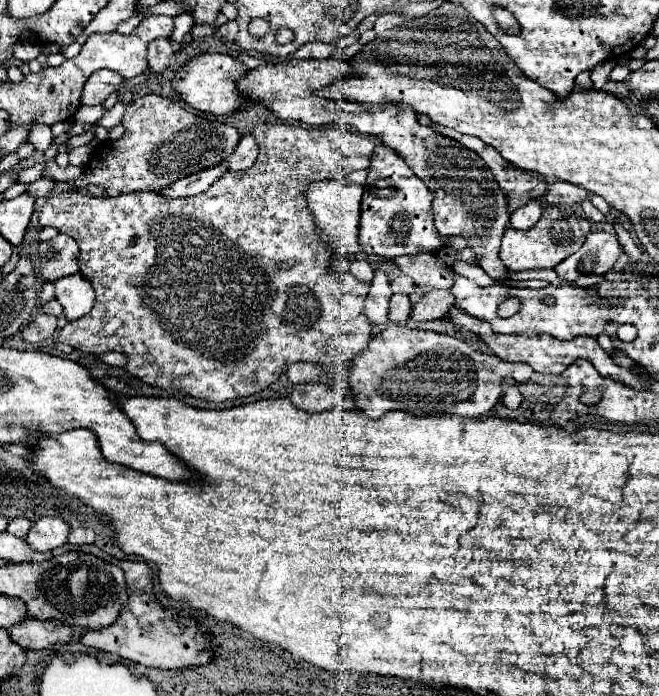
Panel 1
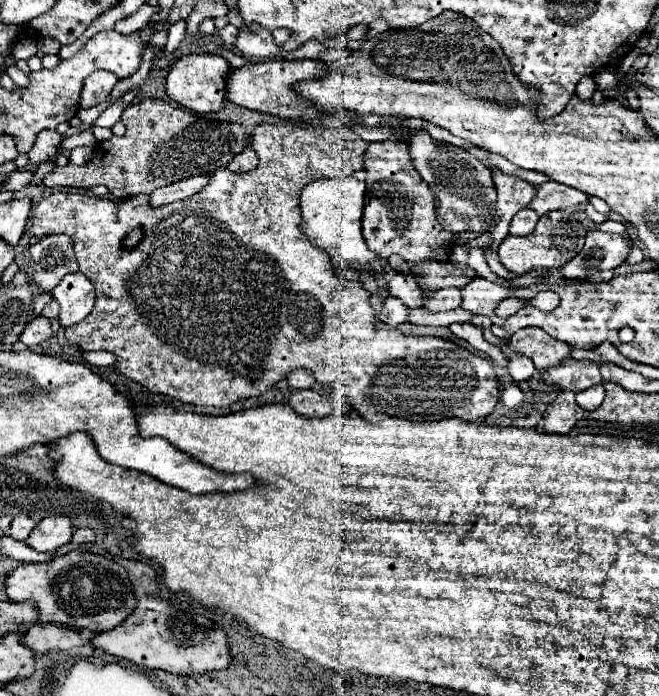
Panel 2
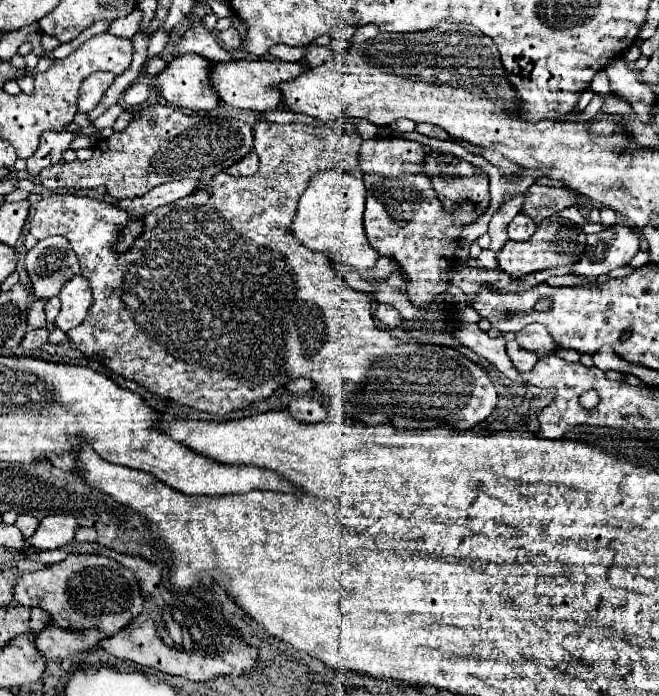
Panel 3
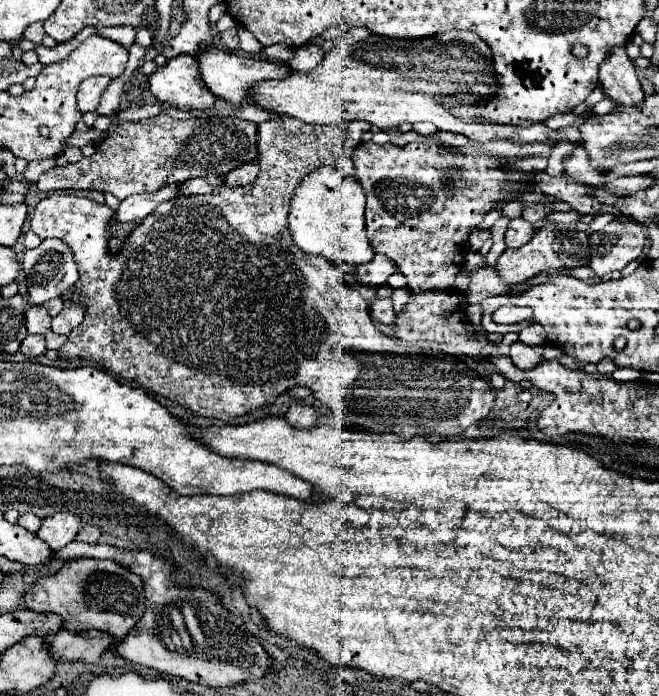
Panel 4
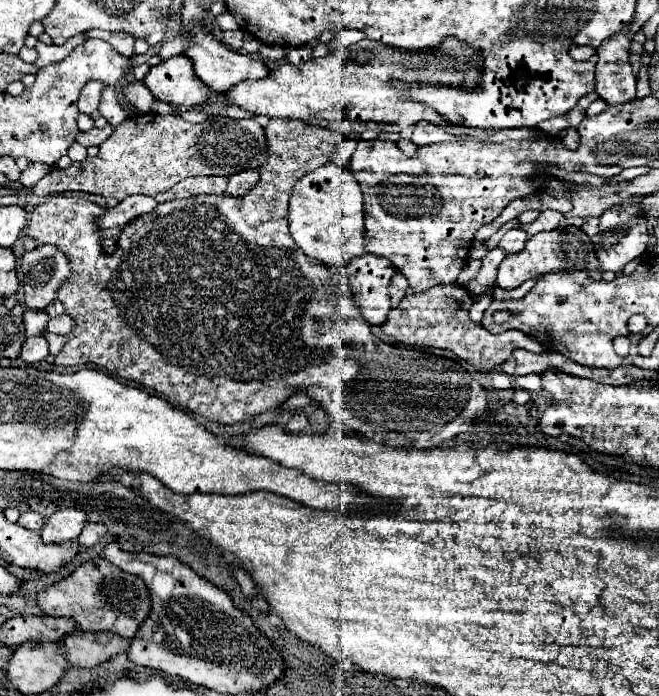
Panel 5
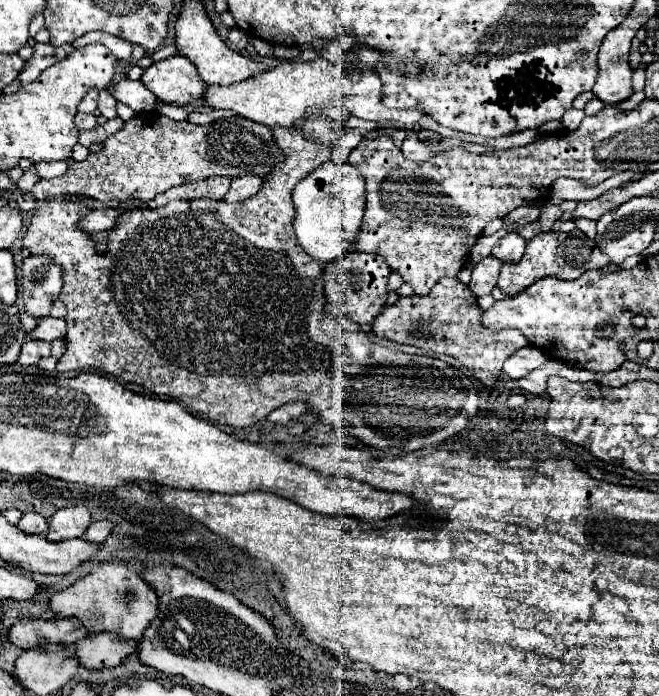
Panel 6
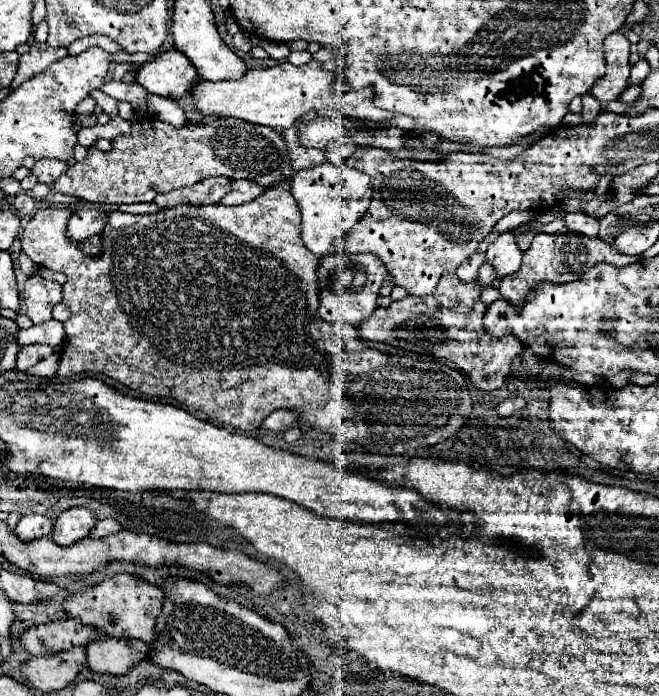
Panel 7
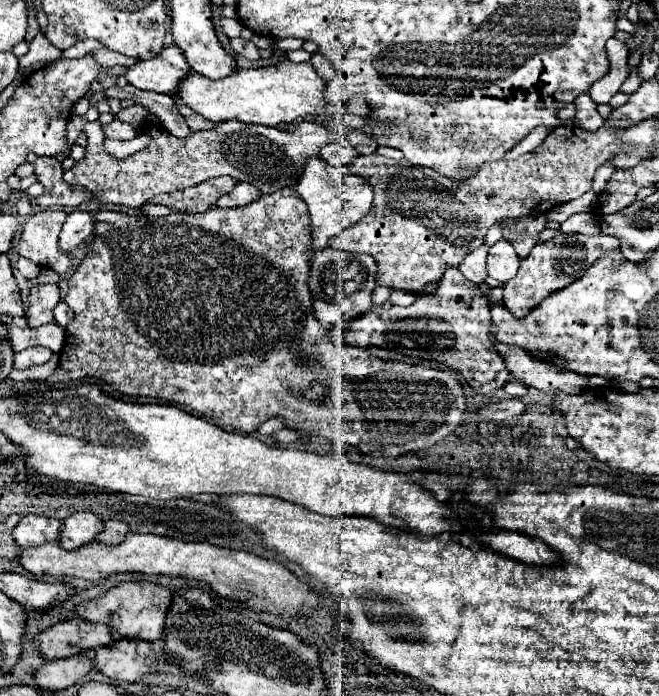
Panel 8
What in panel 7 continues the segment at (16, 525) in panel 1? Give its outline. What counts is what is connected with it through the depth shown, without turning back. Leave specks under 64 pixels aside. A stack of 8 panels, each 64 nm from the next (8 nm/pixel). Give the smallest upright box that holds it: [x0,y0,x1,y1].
[14,514,54,542]

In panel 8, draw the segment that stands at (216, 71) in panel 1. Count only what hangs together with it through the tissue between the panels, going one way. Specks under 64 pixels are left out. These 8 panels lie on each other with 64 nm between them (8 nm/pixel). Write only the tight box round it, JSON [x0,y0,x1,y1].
[124,44,190,94]

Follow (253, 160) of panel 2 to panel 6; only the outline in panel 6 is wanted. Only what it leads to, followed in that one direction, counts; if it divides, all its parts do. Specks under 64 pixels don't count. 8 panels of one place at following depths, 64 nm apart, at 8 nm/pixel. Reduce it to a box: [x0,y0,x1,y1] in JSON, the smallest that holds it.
[224,176,262,202]

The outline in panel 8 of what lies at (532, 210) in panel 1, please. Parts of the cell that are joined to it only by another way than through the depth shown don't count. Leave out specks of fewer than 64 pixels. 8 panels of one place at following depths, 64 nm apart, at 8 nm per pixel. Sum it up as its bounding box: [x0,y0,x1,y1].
[488,240,518,282]

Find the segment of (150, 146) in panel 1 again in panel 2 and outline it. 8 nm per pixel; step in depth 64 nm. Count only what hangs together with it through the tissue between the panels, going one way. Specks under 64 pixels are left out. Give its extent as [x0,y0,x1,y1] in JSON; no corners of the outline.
[42,98,250,198]

